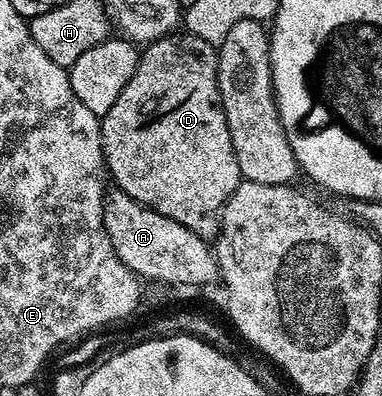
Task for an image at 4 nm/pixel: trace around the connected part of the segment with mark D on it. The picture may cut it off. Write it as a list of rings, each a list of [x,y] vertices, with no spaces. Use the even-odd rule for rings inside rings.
[[[180,32],[175,35],[159,37],[157,41],[151,42],[145,48],[148,50],[143,50],[140,53],[140,62],[136,65],[130,83],[126,83],[126,87],[122,87],[122,95],[118,95],[114,107],[110,107],[110,111],[106,111],[106,115],[100,118],[100,138],[104,148],[104,164],[111,180],[112,177],[116,180],[114,181],[115,188],[120,189],[130,199],[134,199],[138,204],[158,212],[159,215],[174,219],[174,222],[189,228],[190,231],[194,231],[195,235],[212,239],[220,232],[220,213],[228,201],[228,196],[240,186],[242,178],[238,167],[238,159],[234,155],[234,143],[230,143],[230,127],[226,123],[224,109],[220,106],[220,92],[216,84],[213,83],[213,70],[209,66],[208,69],[204,66],[204,61],[215,62],[218,52],[217,46],[206,43],[206,39],[198,39],[190,32]]]

